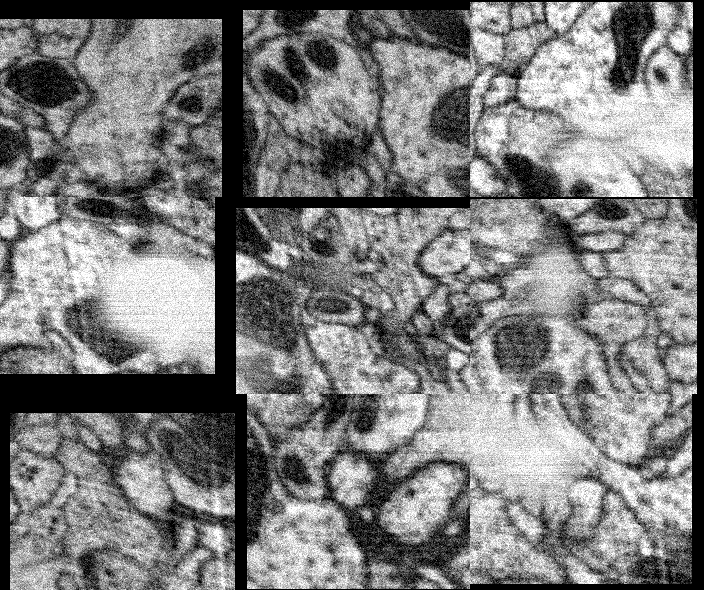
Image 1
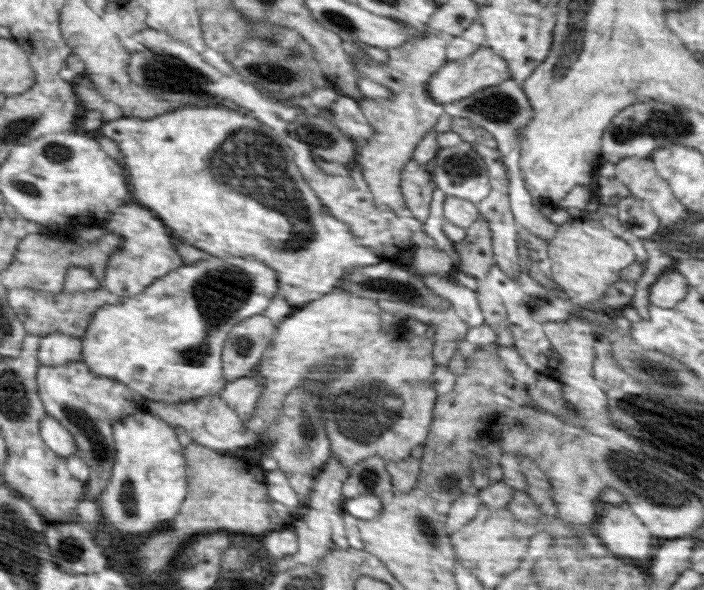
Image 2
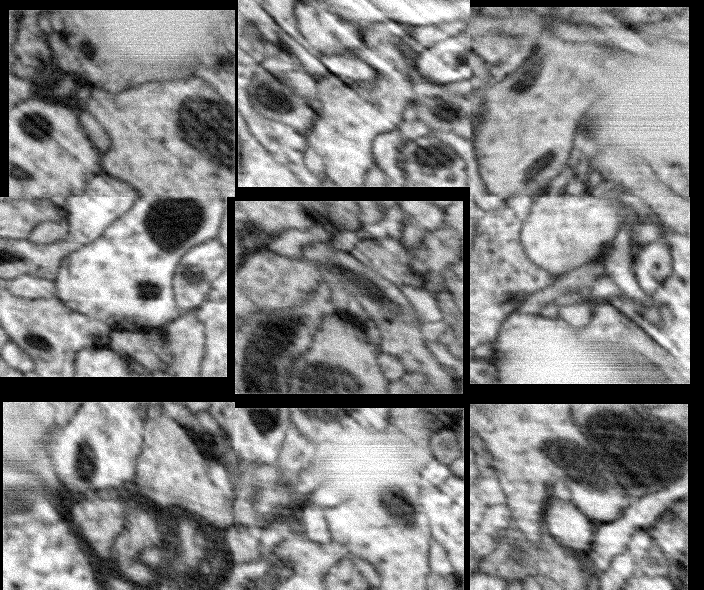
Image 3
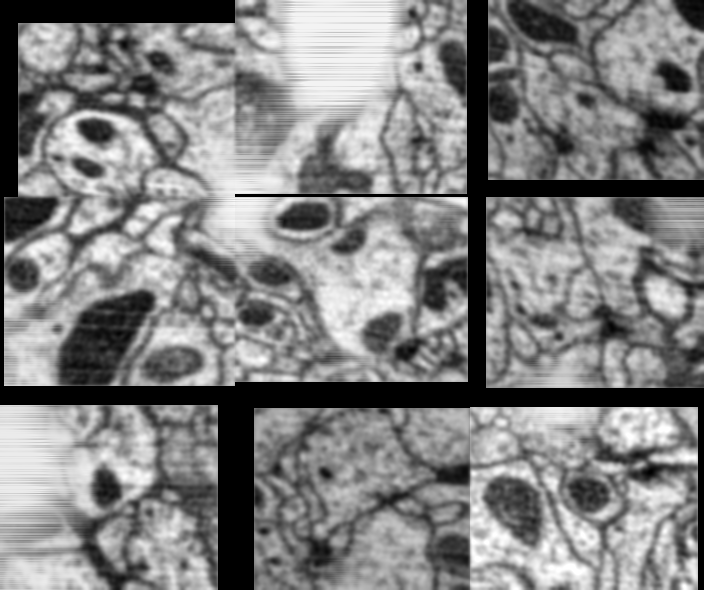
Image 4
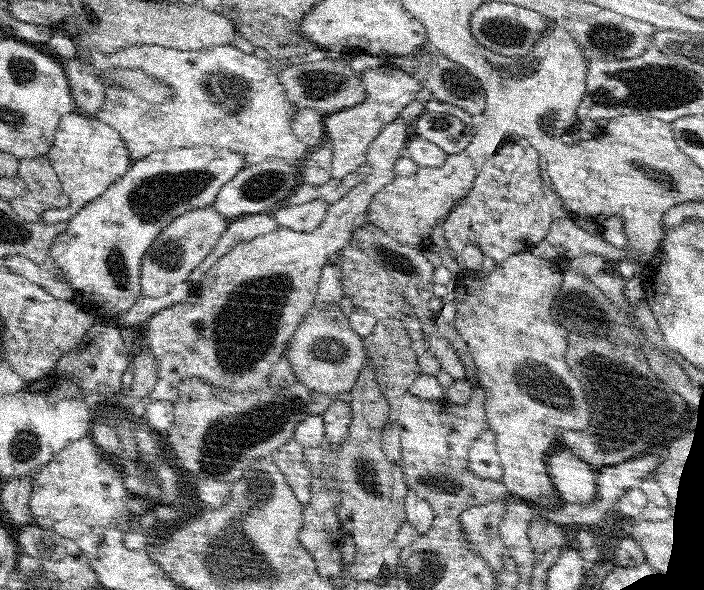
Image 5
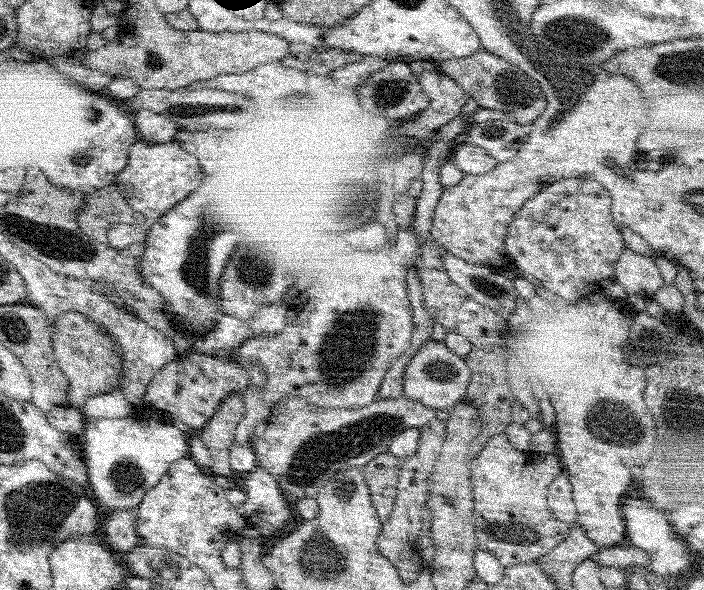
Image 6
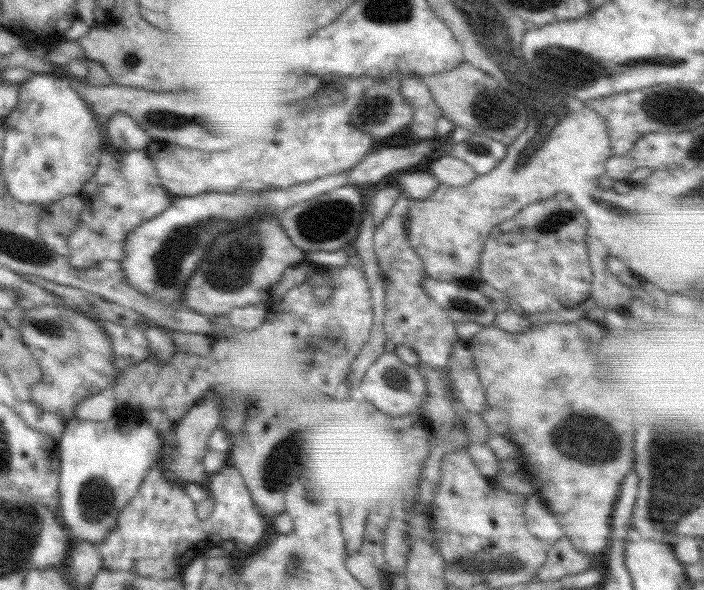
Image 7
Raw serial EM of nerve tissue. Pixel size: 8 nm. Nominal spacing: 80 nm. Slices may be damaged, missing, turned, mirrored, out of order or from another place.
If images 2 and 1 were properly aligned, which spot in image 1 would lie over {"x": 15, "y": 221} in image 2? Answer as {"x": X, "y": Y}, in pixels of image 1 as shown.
{"x": 275, "y": 137}

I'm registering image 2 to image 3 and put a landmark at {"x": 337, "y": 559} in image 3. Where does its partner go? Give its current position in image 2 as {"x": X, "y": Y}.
{"x": 371, "y": 572}

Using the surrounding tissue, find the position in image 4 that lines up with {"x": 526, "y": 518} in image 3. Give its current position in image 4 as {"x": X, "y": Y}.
{"x": 617, "y": 284}

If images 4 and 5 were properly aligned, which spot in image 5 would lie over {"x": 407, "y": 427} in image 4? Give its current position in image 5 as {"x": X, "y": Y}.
{"x": 548, "y": 172}

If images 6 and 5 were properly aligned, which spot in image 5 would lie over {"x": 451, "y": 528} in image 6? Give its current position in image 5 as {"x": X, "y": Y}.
{"x": 373, "y": 514}

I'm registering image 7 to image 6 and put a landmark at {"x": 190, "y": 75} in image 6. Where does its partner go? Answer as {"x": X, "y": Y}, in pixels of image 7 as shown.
{"x": 168, "y": 77}

